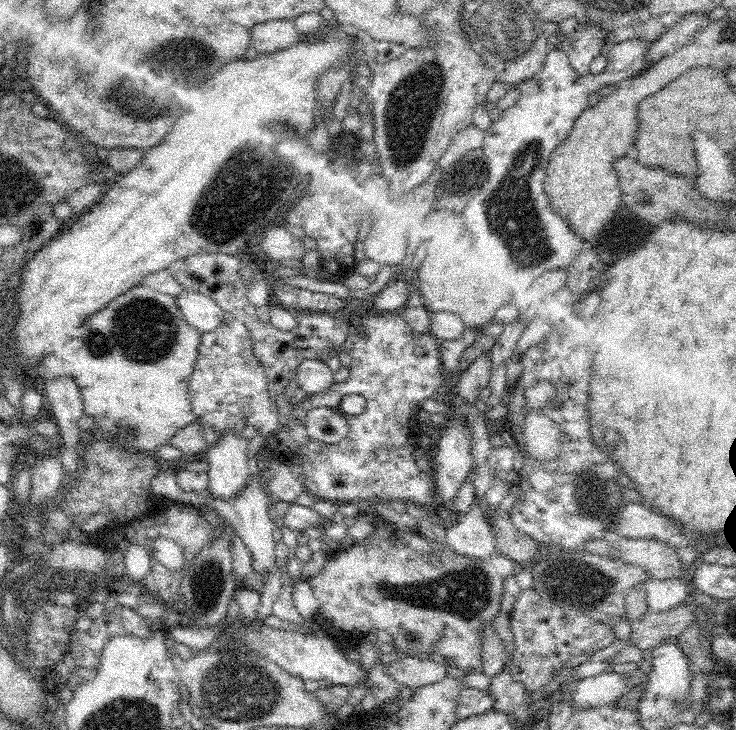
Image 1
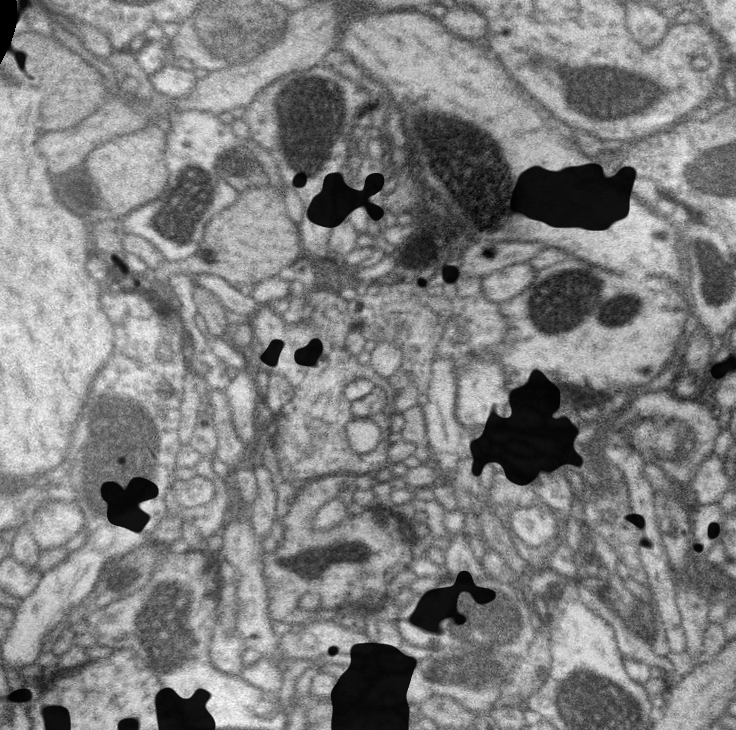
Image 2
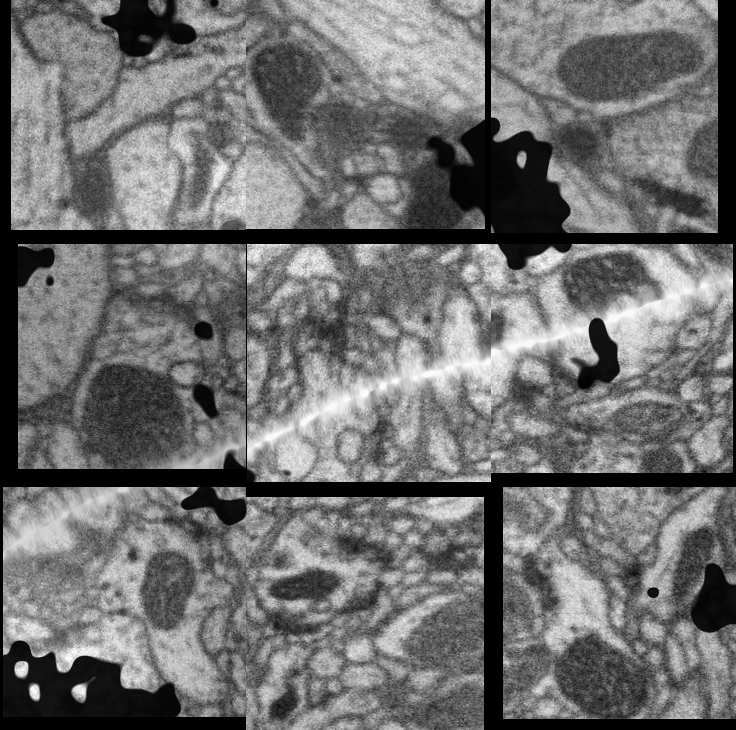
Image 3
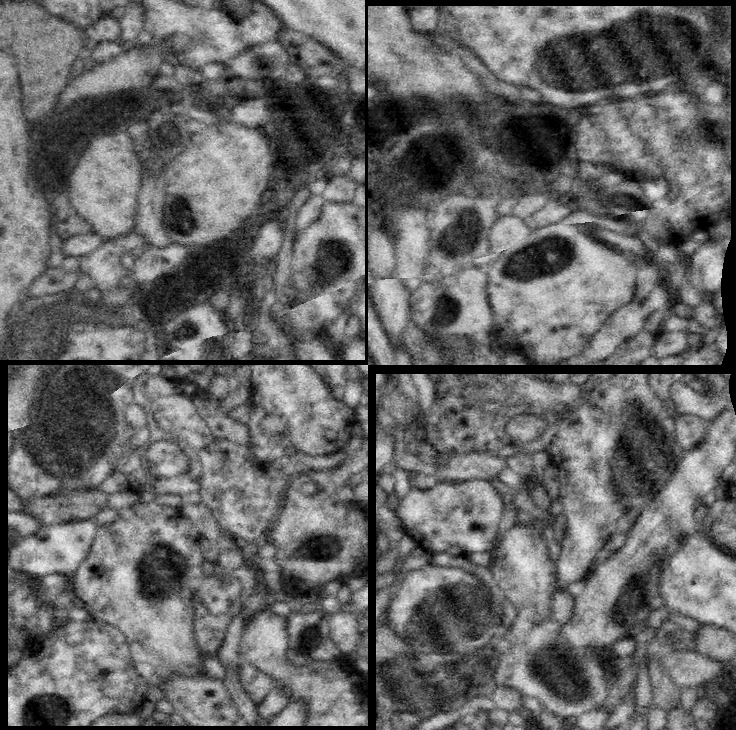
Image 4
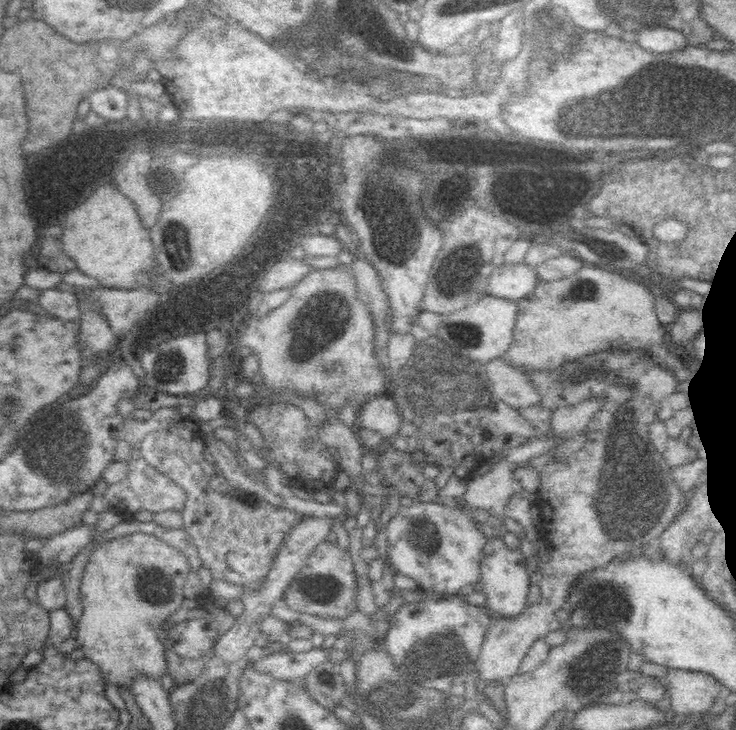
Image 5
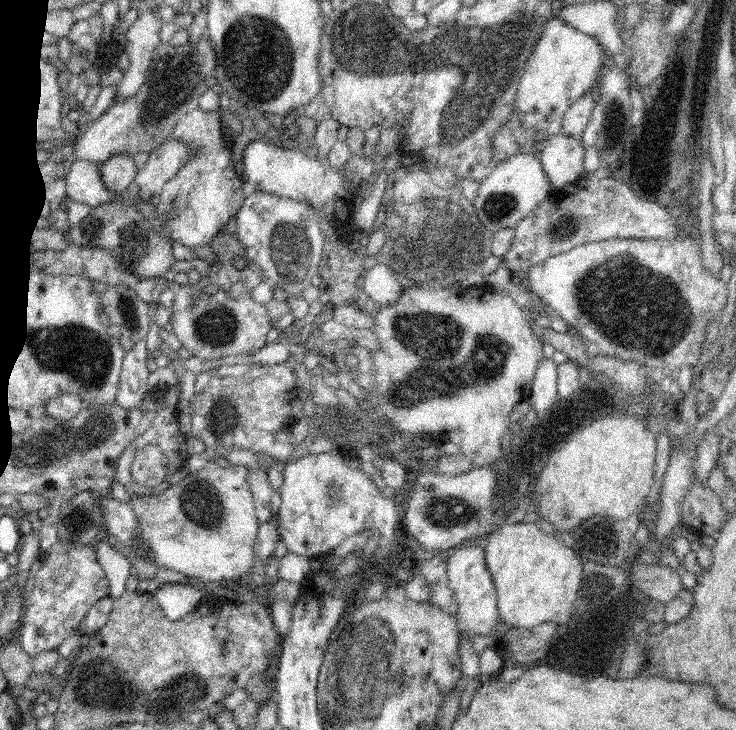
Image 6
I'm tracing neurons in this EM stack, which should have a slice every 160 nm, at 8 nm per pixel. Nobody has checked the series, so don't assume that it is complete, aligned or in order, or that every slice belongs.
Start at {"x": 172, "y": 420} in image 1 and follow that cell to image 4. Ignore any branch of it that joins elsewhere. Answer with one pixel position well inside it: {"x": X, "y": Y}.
{"x": 551, "y": 290}

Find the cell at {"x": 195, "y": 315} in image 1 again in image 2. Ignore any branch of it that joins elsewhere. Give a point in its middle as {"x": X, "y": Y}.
{"x": 501, "y": 285}

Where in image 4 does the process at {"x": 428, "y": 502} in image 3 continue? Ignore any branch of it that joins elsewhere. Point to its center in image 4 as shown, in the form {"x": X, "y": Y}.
{"x": 477, "y": 466}

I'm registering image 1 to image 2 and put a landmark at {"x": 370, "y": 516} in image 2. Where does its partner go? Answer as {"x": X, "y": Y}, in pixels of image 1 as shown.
{"x": 336, "y": 551}

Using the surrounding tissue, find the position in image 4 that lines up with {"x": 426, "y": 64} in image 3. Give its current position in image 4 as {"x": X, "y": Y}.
{"x": 383, "y": 58}

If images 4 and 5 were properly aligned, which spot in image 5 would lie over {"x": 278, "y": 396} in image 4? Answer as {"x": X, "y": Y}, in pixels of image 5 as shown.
{"x": 273, "y": 437}

